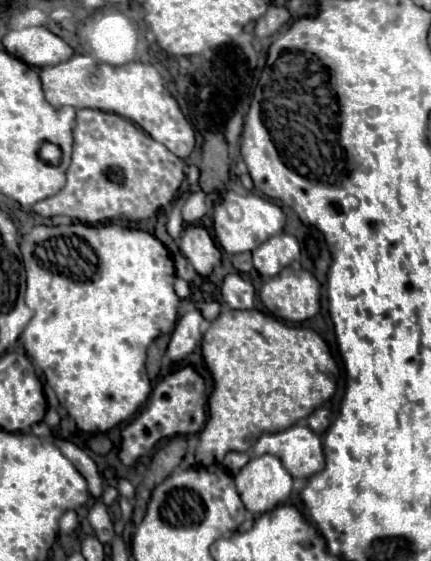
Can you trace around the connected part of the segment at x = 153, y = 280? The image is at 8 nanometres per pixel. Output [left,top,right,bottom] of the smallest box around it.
[21,224,181,434]

